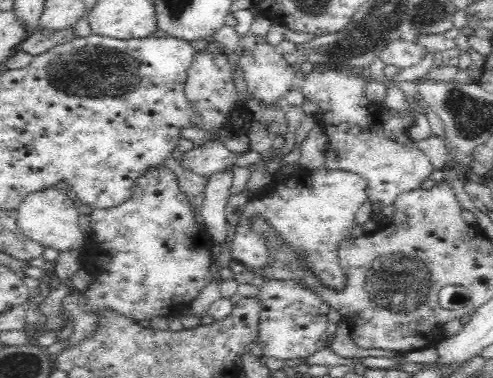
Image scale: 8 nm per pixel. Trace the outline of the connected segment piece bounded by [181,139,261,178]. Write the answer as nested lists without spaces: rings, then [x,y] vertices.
[[[212,139],[186,152],[185,161],[181,163],[192,173],[209,178],[210,175],[222,172],[223,169],[247,168],[258,164],[260,160],[261,155],[256,151],[236,154],[227,150],[221,141]]]

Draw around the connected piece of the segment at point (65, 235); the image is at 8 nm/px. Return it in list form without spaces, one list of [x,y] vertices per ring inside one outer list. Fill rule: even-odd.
[[[48,188],[44,192],[28,195],[18,206],[16,227],[33,243],[58,252],[79,251],[86,242],[79,226],[79,212],[73,197],[62,188]]]

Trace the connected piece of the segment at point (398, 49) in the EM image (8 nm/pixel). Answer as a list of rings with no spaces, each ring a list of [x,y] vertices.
[[[397,40],[394,43],[390,43],[379,54],[379,58],[386,66],[392,66],[396,70],[406,70],[406,68],[412,68],[414,64],[420,64],[431,52],[434,55],[435,50],[430,50],[420,43]]]

